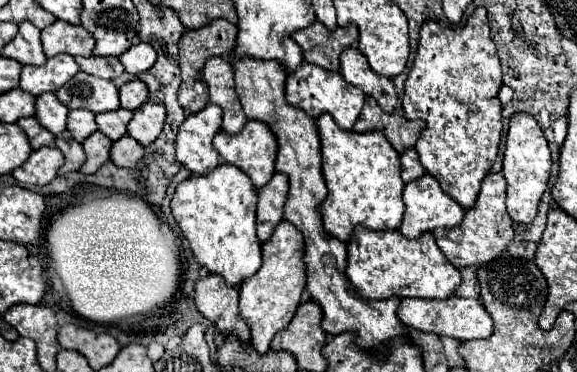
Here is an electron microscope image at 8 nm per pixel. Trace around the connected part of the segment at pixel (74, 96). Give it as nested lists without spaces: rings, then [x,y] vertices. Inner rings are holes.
[[[76,73],[66,85],[56,91],[56,97],[68,109],[88,109],[92,113],[106,113],[120,107],[118,89],[112,81],[92,77],[88,73]]]

